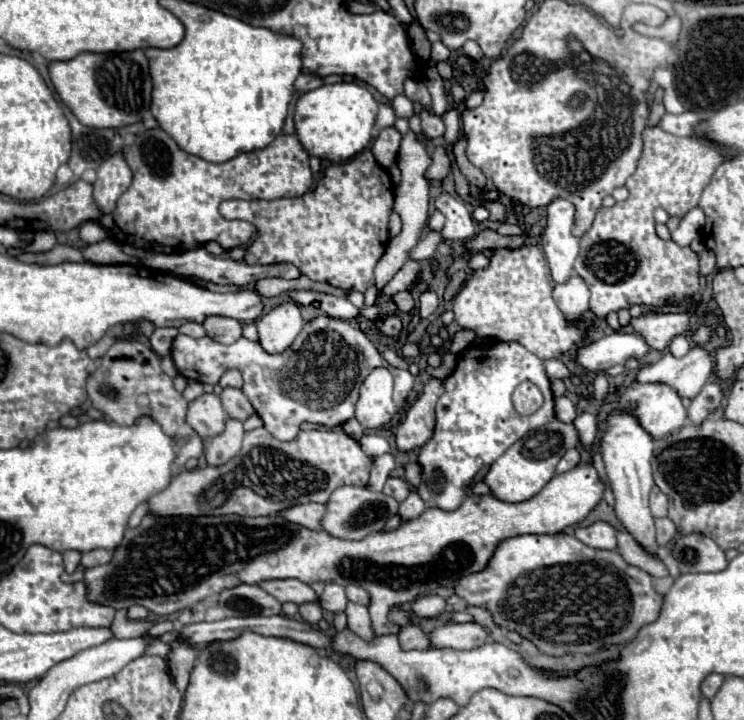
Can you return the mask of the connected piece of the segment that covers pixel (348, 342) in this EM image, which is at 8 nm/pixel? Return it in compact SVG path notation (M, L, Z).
M318 316L306 322L300 336L292 342L292 348L276 356L264 352L260 342L252 342L244 336L234 344L224 346L208 336L196 340L178 334L172 342L172 360L184 378L208 384L218 384L220 376L230 368L240 370L244 378L244 394L256 414L264 420L264 428L278 440L294 440L302 422L332 428L350 420L354 416L360 384L374 368L382 366L392 372L396 406L406 402L414 386L414 376L408 370L388 364L360 328L330 316Z

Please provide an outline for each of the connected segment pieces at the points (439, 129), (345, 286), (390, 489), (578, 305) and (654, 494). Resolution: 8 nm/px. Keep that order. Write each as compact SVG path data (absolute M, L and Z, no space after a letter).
M422 108L420 120L422 120L422 132L424 132L424 136L428 136L428 138L440 138L444 134L444 122L438 116L430 114L428 110Z
M362 150L342 164L328 166L316 188L304 196L278 200L224 200L220 204L220 214L228 220L246 220L258 228L258 238L246 248L246 264L290 262L310 280L328 282L330 286L342 290L366 292L366 288L374 284L374 266L386 250L388 216L392 212L392 204L394 192L388 170L378 166L370 150Z
M388 478L386 480L386 486L384 486L384 494L396 498L398 502L406 500L408 494L412 492L412 486L404 480L404 478Z
M572 274L564 284L556 284L552 290L556 306L570 318L576 320L588 310L588 300L590 292L588 286L584 284L582 276Z
M652 488L650 492L650 510L654 518L662 518L668 512L668 498L664 492L660 492L660 488Z

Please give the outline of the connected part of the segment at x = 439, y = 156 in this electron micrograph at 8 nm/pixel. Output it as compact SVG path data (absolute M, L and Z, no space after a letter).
M438 146L432 154L432 164L430 168L426 170L426 178L428 180L444 180L446 178L446 172L448 172L448 156L444 152L442 146Z

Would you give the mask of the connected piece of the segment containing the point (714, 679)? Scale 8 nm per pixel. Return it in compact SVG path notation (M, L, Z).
M708 674L708 676L704 678L702 686L700 686L702 696L710 700L710 698L718 692L718 688L720 688L720 684L722 684L722 682L724 682L724 676L722 676L722 674Z

